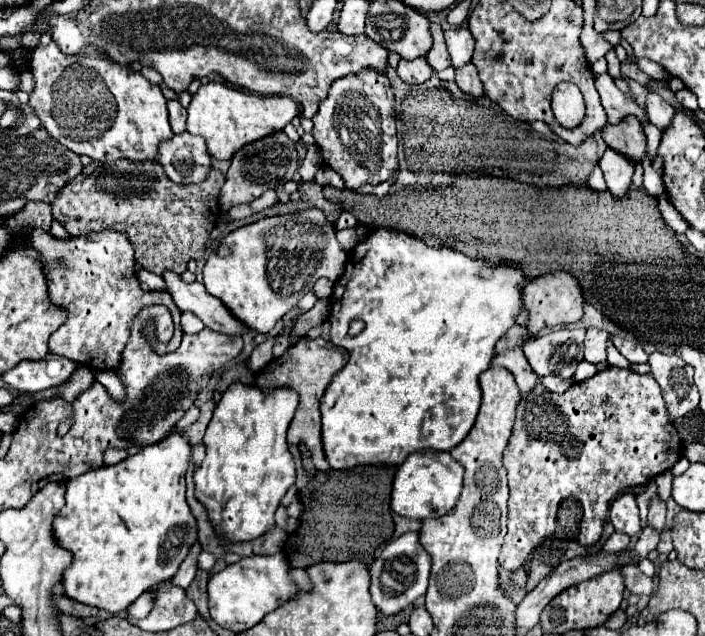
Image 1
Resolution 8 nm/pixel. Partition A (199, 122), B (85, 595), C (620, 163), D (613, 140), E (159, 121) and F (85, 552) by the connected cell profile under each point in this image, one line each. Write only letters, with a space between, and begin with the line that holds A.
A
B F
C
D
E

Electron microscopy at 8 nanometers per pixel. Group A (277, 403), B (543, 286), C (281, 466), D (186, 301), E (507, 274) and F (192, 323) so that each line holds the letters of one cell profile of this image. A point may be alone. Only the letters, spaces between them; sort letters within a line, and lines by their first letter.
A C
B
D
E
F

